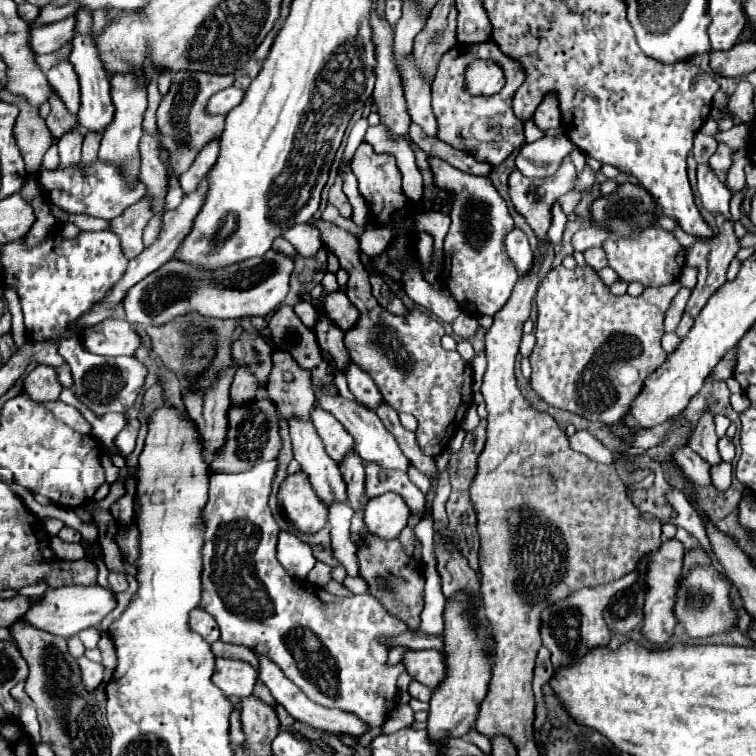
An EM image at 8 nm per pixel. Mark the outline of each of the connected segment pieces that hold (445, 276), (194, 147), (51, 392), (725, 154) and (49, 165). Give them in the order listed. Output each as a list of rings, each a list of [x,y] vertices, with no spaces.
[[[430,157],[434,185],[450,195],[450,231],[444,241],[442,281],[458,301],[458,305],[472,315],[496,315],[512,295],[518,273],[506,255],[504,239],[514,229],[506,201],[496,191],[492,179],[464,173],[444,159]]]
[[[178,73],[178,83],[174,83],[168,91],[168,95],[162,99],[158,107],[158,131],[162,135],[160,143],[170,153],[170,167],[176,177],[186,173],[198,153],[204,145],[214,141],[224,127],[222,115],[210,115],[206,111],[208,99],[230,87],[234,83],[234,75],[210,75],[210,73],[198,73],[198,75],[182,75]]]
[[[38,365],[30,375],[24,379],[24,391],[34,401],[58,401],[62,385],[58,381],[56,369],[48,365]]]
[[[718,145],[718,151],[710,157],[710,169],[716,173],[716,177],[726,183],[726,173],[730,169],[730,155],[732,151],[726,147],[726,145]]]
[[[53,137],[52,145],[43,159],[43,167],[47,170],[55,170],[59,165],[58,139]]]

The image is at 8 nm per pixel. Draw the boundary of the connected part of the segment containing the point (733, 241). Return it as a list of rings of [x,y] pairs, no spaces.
[[[722,223],[720,225],[720,233],[714,235],[714,237],[708,237],[708,239],[698,239],[694,245],[690,245],[686,249],[686,265],[696,265],[700,271],[698,271],[698,283],[696,287],[692,289],[692,295],[688,299],[688,305],[686,305],[686,315],[690,317],[696,317],[702,307],[708,303],[710,295],[722,287],[726,283],[726,269],[730,265],[730,261],[734,259],[734,255],[738,253],[740,245],[738,245],[738,239],[734,235],[734,229],[732,229],[734,223]]]

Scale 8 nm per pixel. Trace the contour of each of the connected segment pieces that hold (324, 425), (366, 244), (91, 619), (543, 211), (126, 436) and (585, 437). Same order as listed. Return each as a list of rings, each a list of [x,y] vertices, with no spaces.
[[[320,405],[314,407],[312,417],[310,417],[314,429],[318,431],[318,437],[324,443],[326,453],[334,459],[340,461],[344,459],[344,453],[354,447],[354,439],[348,435],[348,431],[342,427],[342,423],[328,411],[324,411]]]
[[[376,227],[376,229],[366,229],[364,235],[360,237],[360,251],[366,255],[380,255],[390,245],[390,239],[396,235],[396,227],[386,229],[386,227]]]
[[[66,585],[66,587],[58,587],[52,589],[44,595],[42,603],[32,607],[26,613],[26,621],[34,623],[34,627],[42,627],[44,631],[52,631],[54,635],[62,635],[66,639],[78,635],[80,631],[88,629],[88,627],[98,627],[102,623],[102,619],[116,609],[116,599],[114,593],[106,587],[100,585]]]
[[[570,157],[562,161],[562,167],[556,171],[556,175],[546,179],[526,179],[520,171],[514,171],[510,175],[510,197],[514,201],[514,207],[520,211],[520,215],[524,215],[540,239],[546,239],[546,231],[552,221],[552,203],[560,195],[572,191],[574,181],[576,171],[570,163]]]
[[[130,419],[130,421],[126,423],[126,427],[116,435],[114,443],[116,443],[116,447],[122,451],[122,457],[126,457],[126,455],[130,455],[130,453],[134,451],[138,429],[140,429],[140,421],[138,421],[138,419]]]
[[[576,431],[570,437],[570,445],[574,451],[584,453],[588,459],[604,463],[604,465],[612,465],[614,463],[614,453],[610,449],[606,449],[592,433],[588,431]]]

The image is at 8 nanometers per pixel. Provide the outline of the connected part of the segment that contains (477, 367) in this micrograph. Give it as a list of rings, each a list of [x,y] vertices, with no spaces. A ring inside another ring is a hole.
[[[476,353],[476,357],[472,359],[472,370],[473,370],[473,379],[474,383],[472,385],[472,391],[473,393],[479,392],[482,382],[483,382],[483,376],[486,371],[486,357],[485,353]]]

